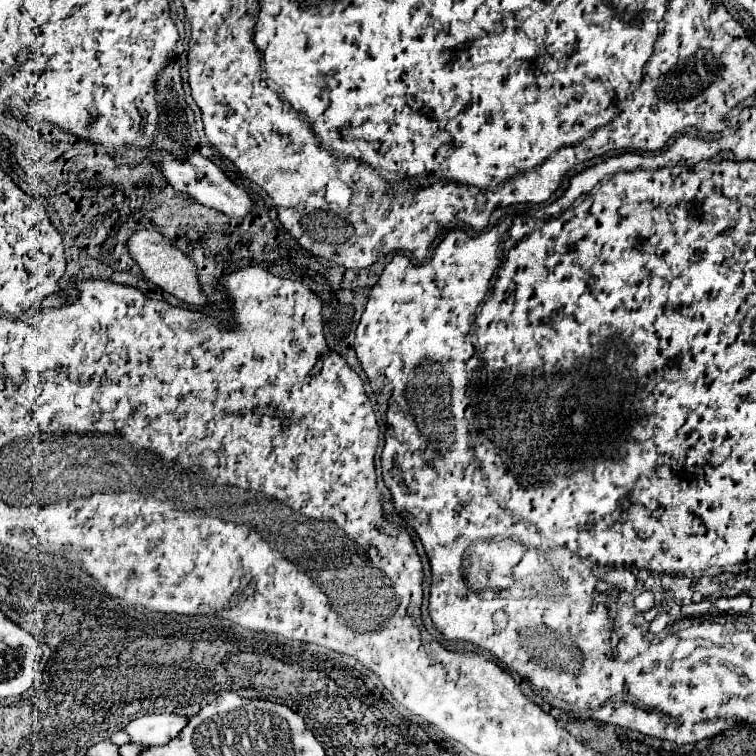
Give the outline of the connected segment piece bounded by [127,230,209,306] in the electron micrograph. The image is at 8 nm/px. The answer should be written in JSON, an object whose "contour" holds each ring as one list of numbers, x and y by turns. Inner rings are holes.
{"contour":[[137,230,127,240,127,248,129,248,131,258,141,268,143,276,149,282,153,282,155,286,159,286,163,292,167,292,167,294,171,294,187,304,193,304,193,306,205,306,209,302,199,290,197,270,195,270,193,262,181,250,177,250,163,234,159,234,155,230]]}

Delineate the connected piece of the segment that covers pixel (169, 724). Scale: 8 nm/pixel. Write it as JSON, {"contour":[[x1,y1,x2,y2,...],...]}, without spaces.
{"contour":[[155,714,155,716,141,716,129,722,123,730,129,734,129,742,141,744,143,748,151,746,163,746,169,740,173,740,183,726,187,724,187,718,175,716,175,714]]}

